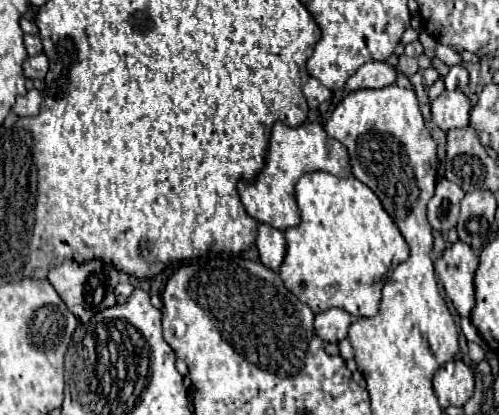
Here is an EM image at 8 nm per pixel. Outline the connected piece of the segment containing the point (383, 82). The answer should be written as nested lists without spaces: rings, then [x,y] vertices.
[[[368,62],[346,82],[346,92],[364,90],[364,88],[384,88],[396,82],[396,68],[386,62]]]

